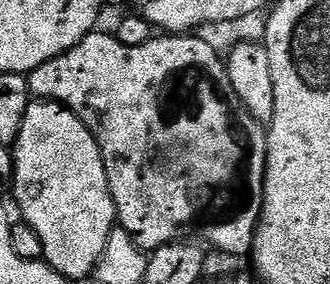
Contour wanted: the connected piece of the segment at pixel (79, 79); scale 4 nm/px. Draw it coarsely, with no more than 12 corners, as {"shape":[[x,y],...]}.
{"shape":[[93,31],[29,74],[118,228],[247,257],[264,126],[199,35]]}

